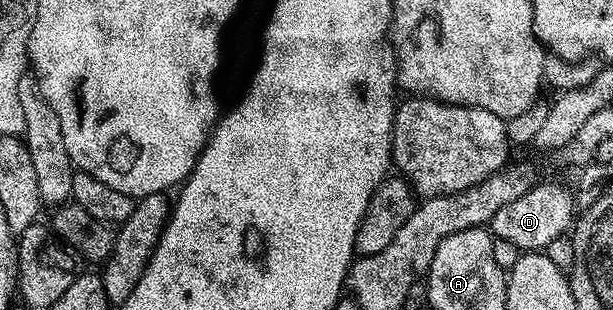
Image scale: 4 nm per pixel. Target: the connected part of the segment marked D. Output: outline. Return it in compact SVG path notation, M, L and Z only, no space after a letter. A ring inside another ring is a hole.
M543 182L532 186L525 196L497 208L489 223L489 230L495 238L509 240L521 252L543 252L552 240L564 237L572 229L576 217L575 198L563 186L555 182ZM572 217L572 218L571 218Z

